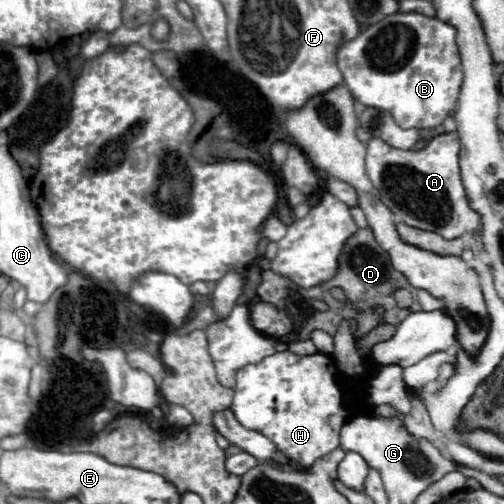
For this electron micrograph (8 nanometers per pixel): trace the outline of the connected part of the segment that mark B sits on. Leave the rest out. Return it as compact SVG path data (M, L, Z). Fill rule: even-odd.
M397 11L343 43L337 67L359 103L387 111L399 127L431 129L457 107L463 75L455 35L457 29L437 17Z

